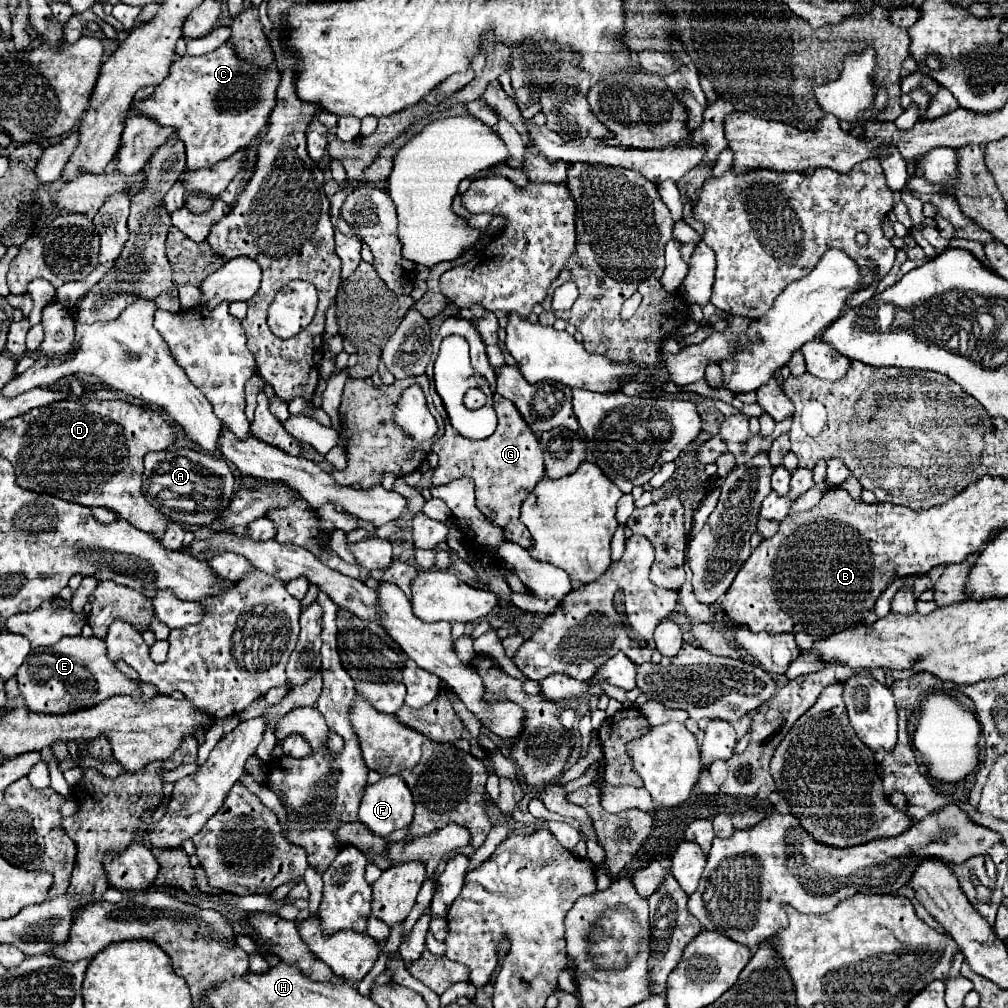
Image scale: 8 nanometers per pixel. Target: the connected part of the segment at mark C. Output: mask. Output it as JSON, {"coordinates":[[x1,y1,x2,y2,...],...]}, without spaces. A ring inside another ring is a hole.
{"coordinates":[[225,42,209,54,177,58,155,92,143,102,131,104,129,112,141,112,159,126,179,128,179,136,187,148,187,170,207,168,245,148,267,126,279,80,275,62,269,70,253,68,239,60,231,44]]}

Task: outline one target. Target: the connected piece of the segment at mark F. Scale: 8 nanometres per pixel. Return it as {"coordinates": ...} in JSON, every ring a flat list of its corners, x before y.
{"coordinates":[[383,776,377,784,367,786,359,806,359,822,375,836,387,836,413,822,413,798,399,776]]}

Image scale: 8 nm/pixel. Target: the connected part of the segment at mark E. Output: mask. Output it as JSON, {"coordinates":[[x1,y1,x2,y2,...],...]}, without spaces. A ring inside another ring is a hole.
{"coordinates":[[67,636,53,646,33,650,25,664,17,672,19,690,29,708,35,712,75,712,83,708,91,708,105,698,111,696,131,696,133,700,151,700,159,692,155,684,131,680,125,676,115,662,107,658,107,646,99,638,83,638,83,636]]}

